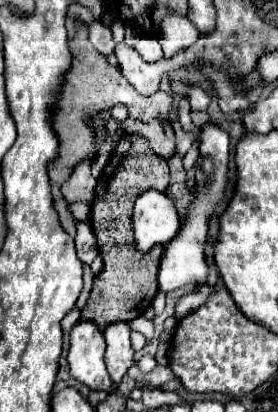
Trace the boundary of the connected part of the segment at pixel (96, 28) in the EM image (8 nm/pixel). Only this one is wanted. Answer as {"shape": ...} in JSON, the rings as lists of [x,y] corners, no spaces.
{"shape":[[[94,21],[88,25],[90,31],[90,41],[92,45],[102,53],[102,55],[112,55],[114,53],[114,39],[112,39],[112,31],[108,25]]]}

